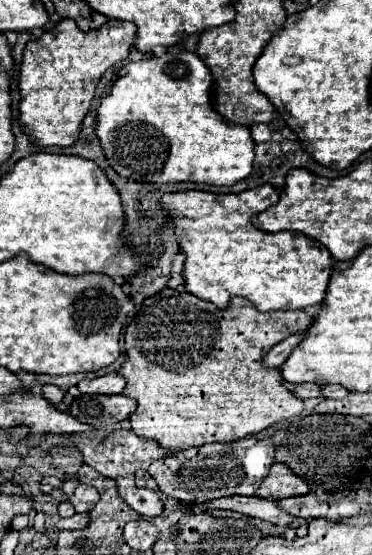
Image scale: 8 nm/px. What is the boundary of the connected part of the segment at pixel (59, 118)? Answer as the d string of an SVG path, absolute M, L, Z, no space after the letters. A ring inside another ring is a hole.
M62 19L42 37L26 43L20 67L20 123L34 145L70 147L80 135L82 121L90 111L102 75L118 61L124 61L136 39L134 23L110 19L94 31L80 31L76 21Z

